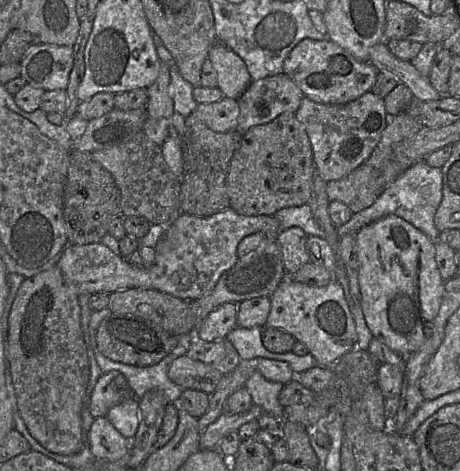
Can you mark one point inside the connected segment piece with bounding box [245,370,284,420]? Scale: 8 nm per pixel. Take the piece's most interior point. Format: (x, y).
(264, 393)

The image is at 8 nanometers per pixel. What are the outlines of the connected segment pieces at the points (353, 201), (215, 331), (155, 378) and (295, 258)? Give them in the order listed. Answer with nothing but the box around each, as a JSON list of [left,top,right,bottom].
[[327,159,384,213],[196,303,239,342],[94,347,185,404],[275,227,310,273]]

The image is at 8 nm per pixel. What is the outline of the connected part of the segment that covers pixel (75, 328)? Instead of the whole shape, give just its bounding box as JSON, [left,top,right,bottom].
[6,265,90,455]

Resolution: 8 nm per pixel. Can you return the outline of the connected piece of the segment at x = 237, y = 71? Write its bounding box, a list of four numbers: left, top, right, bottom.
[208,41,252,99]

